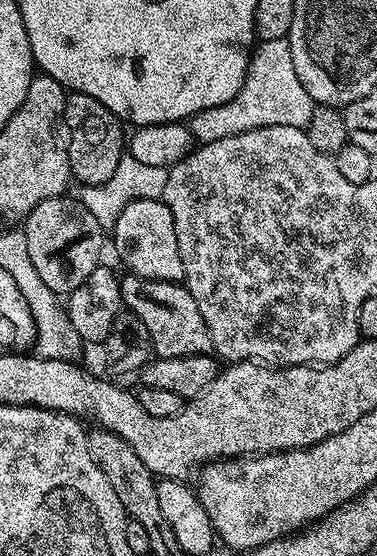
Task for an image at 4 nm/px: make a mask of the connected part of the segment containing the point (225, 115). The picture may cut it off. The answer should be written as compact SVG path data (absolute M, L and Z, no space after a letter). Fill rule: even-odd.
M285 38L260 42L251 53L247 76L243 86L233 100L216 108L204 109L188 120L188 127L193 139L204 145L226 136L250 131L254 127L298 127L305 129L313 115L313 101L294 71L293 57L289 42Z

